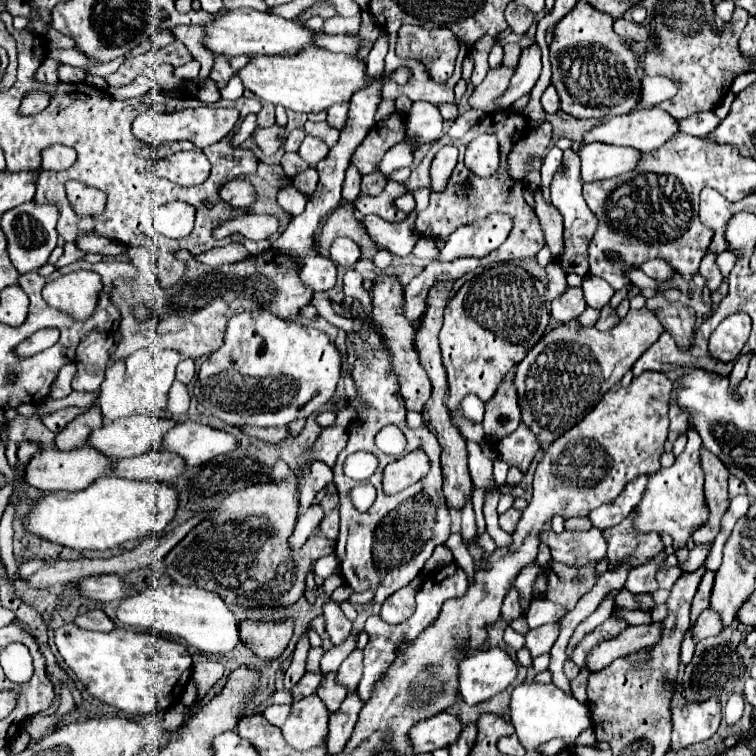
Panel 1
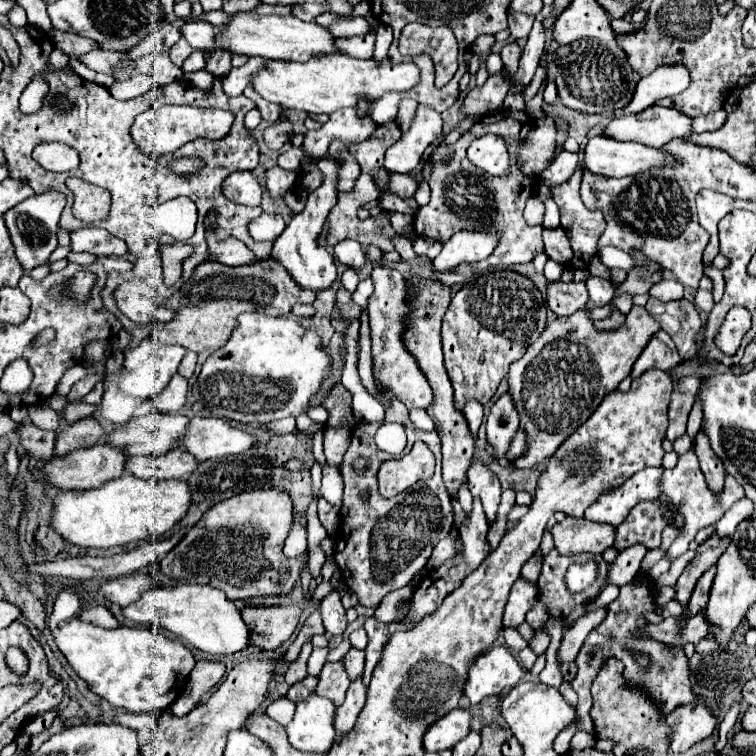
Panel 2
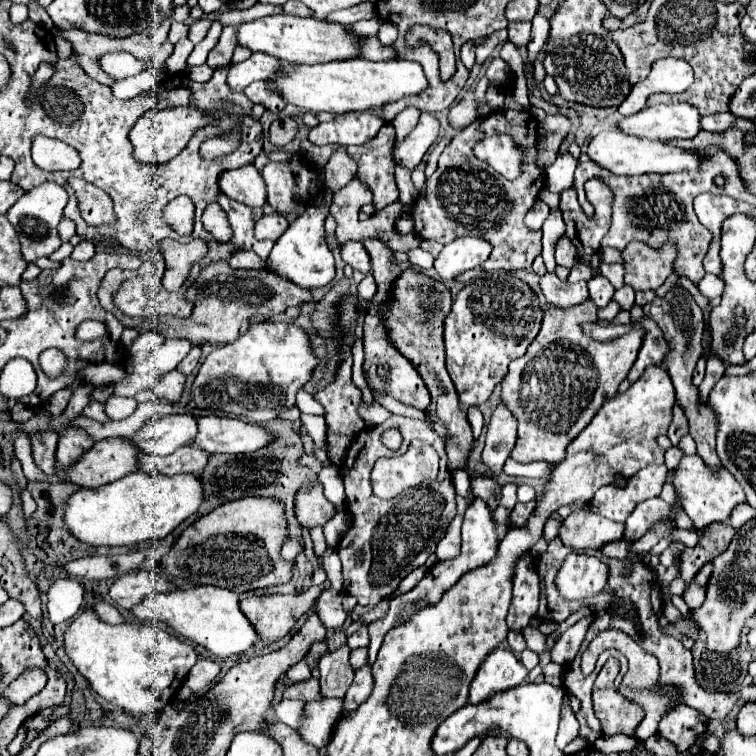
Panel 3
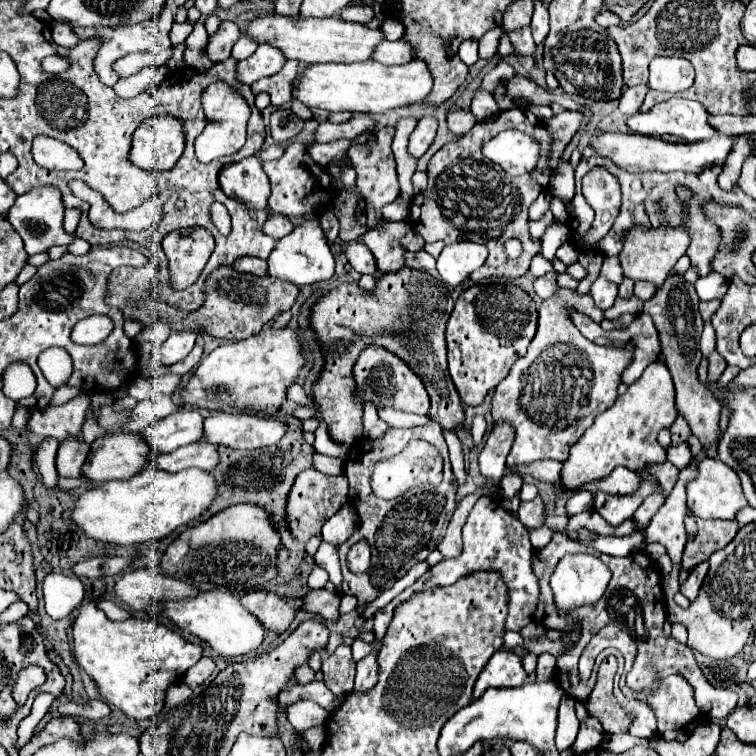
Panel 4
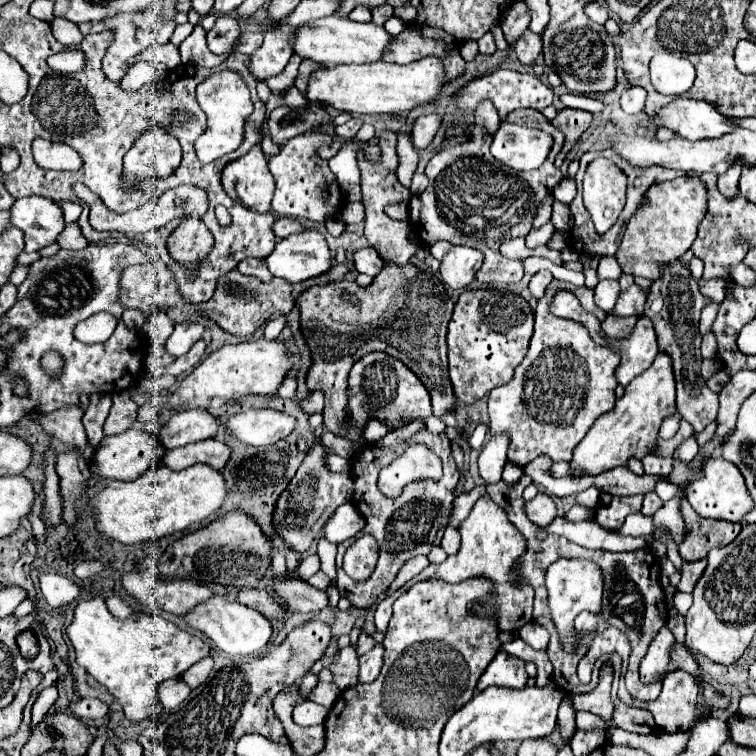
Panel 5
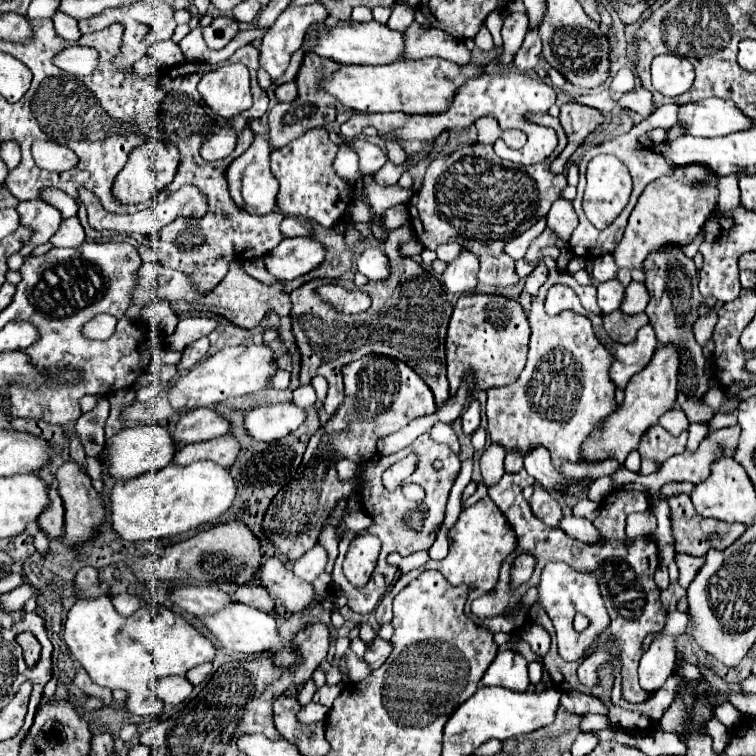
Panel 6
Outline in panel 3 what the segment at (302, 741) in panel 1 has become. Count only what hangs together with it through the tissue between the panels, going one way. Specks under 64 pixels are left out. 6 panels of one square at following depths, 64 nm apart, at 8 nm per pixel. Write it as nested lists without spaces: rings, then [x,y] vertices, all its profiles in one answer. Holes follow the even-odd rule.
[[[324,698],[306,704],[306,720],[298,734],[304,742],[314,744],[316,748],[324,748],[332,736],[332,728],[342,714],[344,700],[342,698]]]

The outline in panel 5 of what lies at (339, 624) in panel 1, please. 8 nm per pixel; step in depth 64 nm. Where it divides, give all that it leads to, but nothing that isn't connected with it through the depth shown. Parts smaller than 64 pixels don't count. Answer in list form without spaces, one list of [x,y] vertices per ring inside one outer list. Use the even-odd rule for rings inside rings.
[[[279,552],[272,556],[268,576],[272,580],[272,592],[278,594],[288,612],[318,612],[328,604],[326,592],[320,592],[308,582],[294,580],[290,576],[285,557]]]

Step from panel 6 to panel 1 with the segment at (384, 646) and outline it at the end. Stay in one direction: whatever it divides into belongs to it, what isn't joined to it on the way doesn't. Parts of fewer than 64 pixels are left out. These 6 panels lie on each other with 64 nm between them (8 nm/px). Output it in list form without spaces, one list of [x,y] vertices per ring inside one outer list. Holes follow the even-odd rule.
[[[350,692],[346,696],[346,700],[342,702],[342,706],[332,712],[330,716],[330,734],[328,734],[328,754],[336,754],[344,748],[344,744],[348,742],[348,736],[354,730],[354,724],[358,720],[358,712],[362,710],[364,702],[360,700],[358,692]]]

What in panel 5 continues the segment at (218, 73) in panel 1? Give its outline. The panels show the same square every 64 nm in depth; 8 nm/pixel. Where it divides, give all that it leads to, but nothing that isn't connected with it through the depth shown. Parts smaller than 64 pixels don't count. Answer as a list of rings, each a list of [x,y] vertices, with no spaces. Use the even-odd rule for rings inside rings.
[[[218,16],[214,28],[206,34],[208,38],[208,48],[214,54],[224,54],[232,48],[234,40],[240,36],[240,26],[234,18],[230,16]]]

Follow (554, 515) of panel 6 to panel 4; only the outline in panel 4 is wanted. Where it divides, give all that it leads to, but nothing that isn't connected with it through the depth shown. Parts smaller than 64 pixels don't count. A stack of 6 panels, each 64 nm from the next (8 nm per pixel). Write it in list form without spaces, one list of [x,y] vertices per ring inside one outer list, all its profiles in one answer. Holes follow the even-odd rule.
[[[536,496],[532,502],[522,502],[522,504],[520,504],[520,508],[518,508],[518,518],[520,518],[520,522],[522,522],[528,530],[540,528],[540,526],[544,526],[544,522],[546,522],[546,510],[548,510],[546,502],[544,502],[540,496]]]

